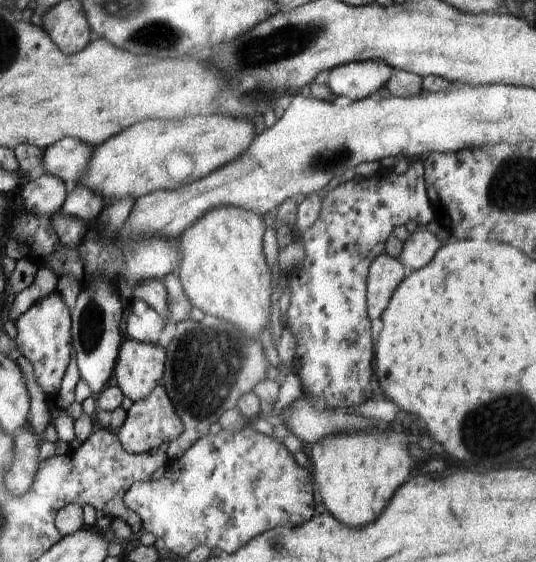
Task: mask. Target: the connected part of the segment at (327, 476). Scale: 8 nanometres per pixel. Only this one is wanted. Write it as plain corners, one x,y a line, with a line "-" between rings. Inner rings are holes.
394,426
386,434
336,432
307,448
322,502
326,510
340,520
340,524
360,528
380,516
396,488
400,488
410,474
412,456
408,456
404,442
406,436
402,434
400,426

